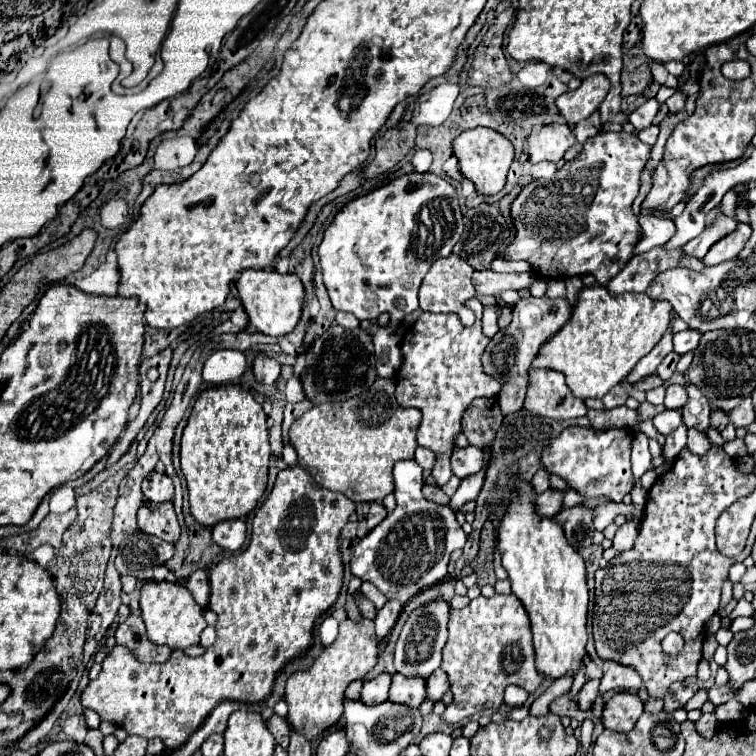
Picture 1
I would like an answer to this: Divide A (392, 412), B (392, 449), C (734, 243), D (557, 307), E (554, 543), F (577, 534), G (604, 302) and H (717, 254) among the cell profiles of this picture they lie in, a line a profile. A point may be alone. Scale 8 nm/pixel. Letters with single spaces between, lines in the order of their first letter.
A B
C H
D
E
F
G

